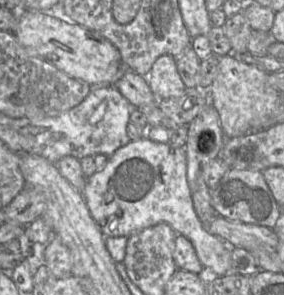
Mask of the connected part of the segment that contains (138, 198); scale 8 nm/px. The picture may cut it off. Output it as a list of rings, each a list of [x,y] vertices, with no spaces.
[[[146,134],[117,149],[105,167],[88,177],[82,192],[91,216],[106,237],[130,237],[159,223],[167,223],[188,238],[212,276],[231,272],[231,247],[211,234],[197,216],[187,182],[185,147],[150,140]]]

